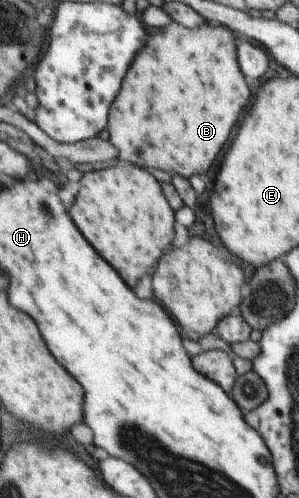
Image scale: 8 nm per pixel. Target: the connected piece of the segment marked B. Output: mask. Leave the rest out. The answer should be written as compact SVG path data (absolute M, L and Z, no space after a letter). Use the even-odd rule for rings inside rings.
M144 22L142 24L146 27L144 45L147 47L139 49L139 57L136 55L133 59L135 63L127 71L121 90L111 105L108 141L116 148L120 163L135 163L139 167L159 169L185 179L207 173L251 97L245 77L237 65L237 39L220 24L205 25L201 29L185 29L176 22L157 29L152 29Z

